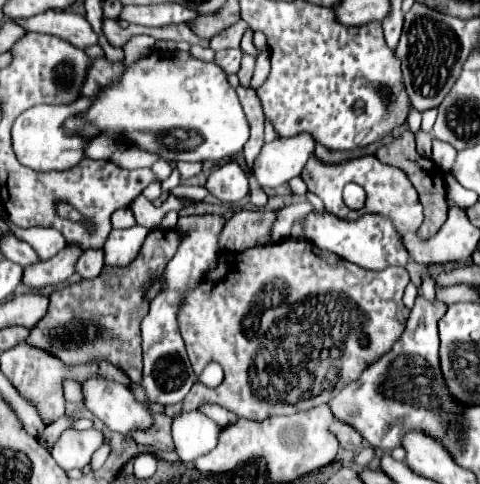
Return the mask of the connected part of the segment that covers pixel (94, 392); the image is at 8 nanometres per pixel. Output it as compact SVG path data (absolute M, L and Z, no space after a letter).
M93 377L83 383L83 393L85 393L85 407L97 415L107 429L121 433L121 435L131 435L133 431L147 431L153 427L153 413L147 403L139 401L127 387L119 383L111 383L103 377Z

